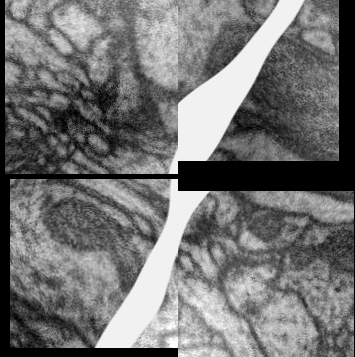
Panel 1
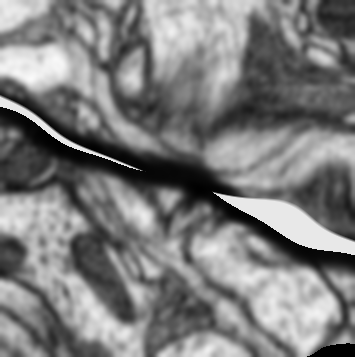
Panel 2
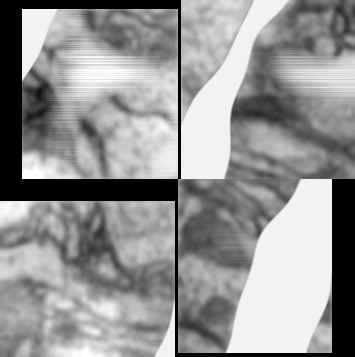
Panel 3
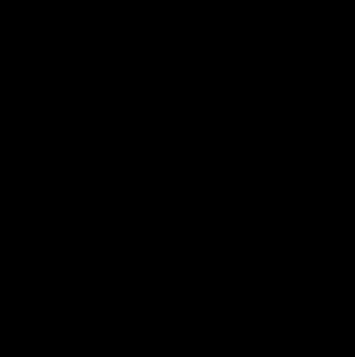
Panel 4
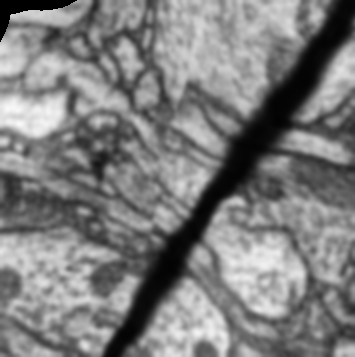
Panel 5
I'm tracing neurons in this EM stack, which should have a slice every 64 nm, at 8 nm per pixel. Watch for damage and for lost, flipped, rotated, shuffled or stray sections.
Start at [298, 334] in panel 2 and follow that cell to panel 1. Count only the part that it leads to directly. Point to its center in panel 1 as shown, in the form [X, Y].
[285, 332]

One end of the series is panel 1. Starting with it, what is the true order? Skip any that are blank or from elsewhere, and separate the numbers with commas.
1, 5, 2, 3

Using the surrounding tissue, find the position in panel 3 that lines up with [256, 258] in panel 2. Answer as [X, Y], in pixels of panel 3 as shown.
[119, 102]

